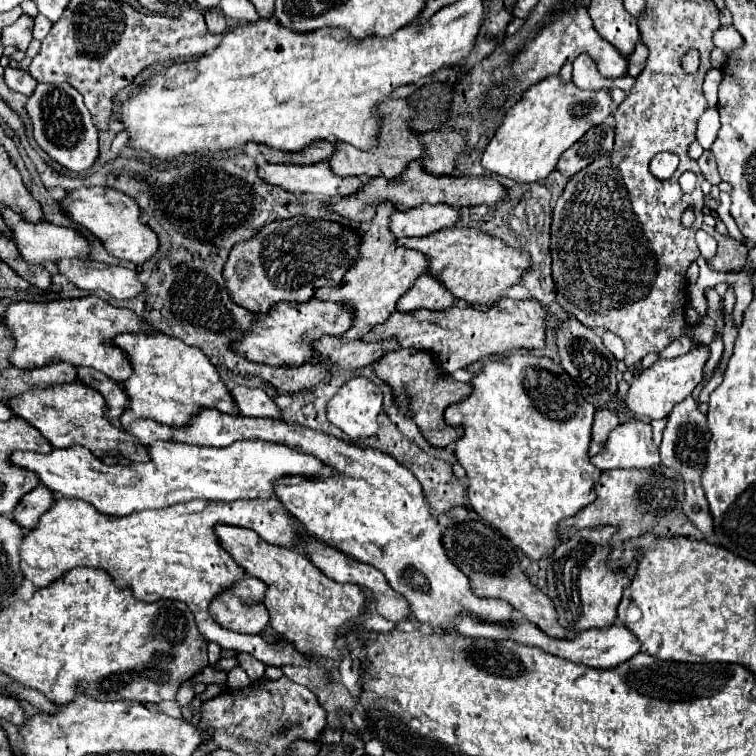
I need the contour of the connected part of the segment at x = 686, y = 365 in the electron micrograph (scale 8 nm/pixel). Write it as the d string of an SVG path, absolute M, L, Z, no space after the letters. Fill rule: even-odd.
M706 346L694 348L684 356L672 358L672 360L656 360L650 368L642 368L638 376L630 382L628 394L626 394L626 406L638 416L638 418L650 418L660 420L666 418L676 402L682 402L686 396L692 394L692 390L702 380L702 370L706 360L710 358L710 350Z

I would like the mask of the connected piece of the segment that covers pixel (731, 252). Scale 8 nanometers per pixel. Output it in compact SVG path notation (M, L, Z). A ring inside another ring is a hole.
M702 226L703 230L716 238L718 242L718 252L714 256L714 260L710 262L712 270L718 272L738 272L744 268L746 258L748 258L748 246L740 244L738 240L730 238L730 236L722 236L718 234L714 227Z

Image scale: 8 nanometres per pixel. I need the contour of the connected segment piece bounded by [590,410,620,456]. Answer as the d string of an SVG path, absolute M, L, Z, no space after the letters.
M596 410L594 424L592 424L592 440L590 440L590 456L596 456L604 444L608 434L620 424L618 416L610 410Z

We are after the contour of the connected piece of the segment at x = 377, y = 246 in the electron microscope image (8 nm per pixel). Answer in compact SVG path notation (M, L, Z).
M390 202L378 204L376 216L372 218L370 228L362 234L358 260L354 260L350 272L346 272L346 276L342 278L342 284L338 284L334 288L328 288L328 286L320 288L318 294L314 294L316 300L340 302L352 310L354 322L352 322L352 328L348 328L348 332L344 332L340 336L342 342L358 340L366 332L370 332L370 328L374 328L376 324L386 322L388 316L392 312L396 312L398 298L402 294L406 294L410 290L410 286L414 284L414 280L426 272L426 258L420 252L396 246L394 236L388 230L388 220L390 220L392 212L394 212L394 206Z

